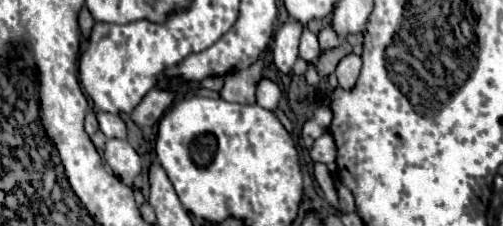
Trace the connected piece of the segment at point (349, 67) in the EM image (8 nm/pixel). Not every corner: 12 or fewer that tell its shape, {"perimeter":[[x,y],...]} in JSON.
{"perimeter":[[347,55],[335,71],[345,91],[355,87],[361,73],[361,57]]}

